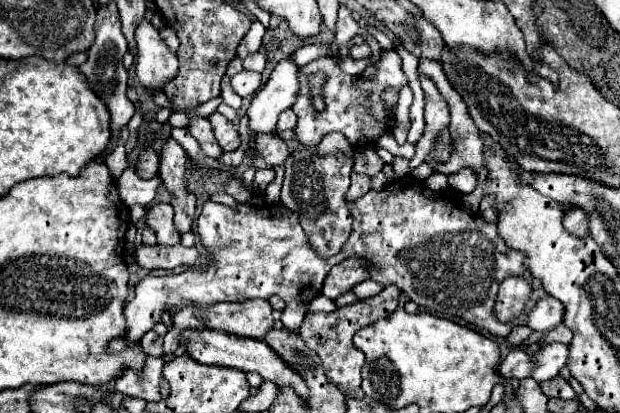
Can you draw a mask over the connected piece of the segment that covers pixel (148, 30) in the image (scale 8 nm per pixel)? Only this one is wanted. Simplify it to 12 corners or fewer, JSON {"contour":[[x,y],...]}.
{"contour":[[150,20],[138,24],[136,76],[160,88],[178,74]]}

